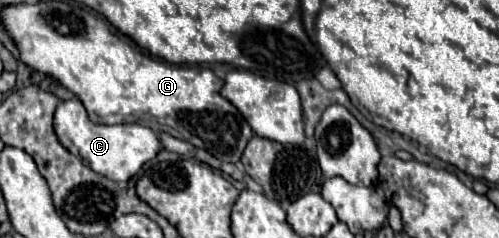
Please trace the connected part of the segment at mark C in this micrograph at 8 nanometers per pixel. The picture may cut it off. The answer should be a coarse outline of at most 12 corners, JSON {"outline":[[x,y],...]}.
{"outline":[[55,110],[59,142],[93,172],[127,182],[163,144],[139,124],[89,120]]}

